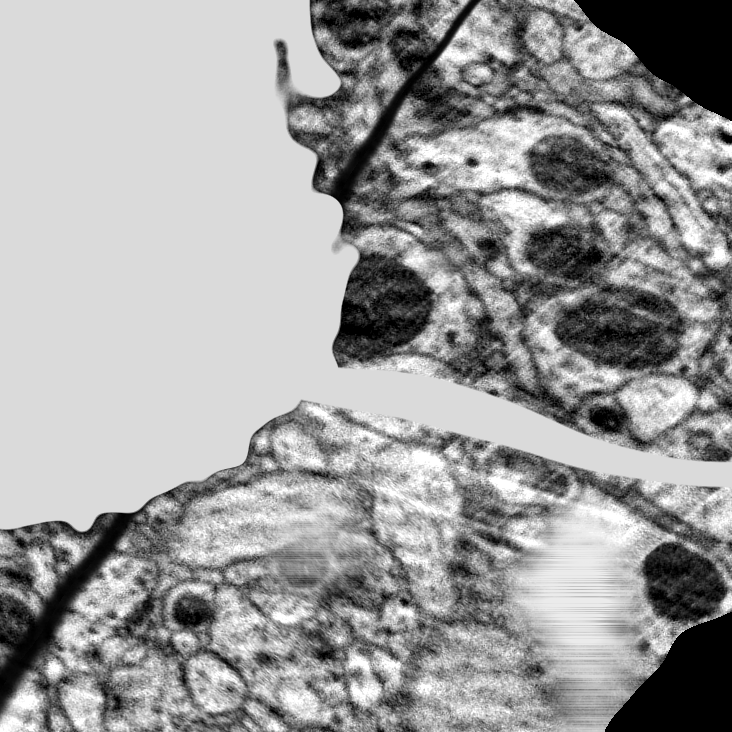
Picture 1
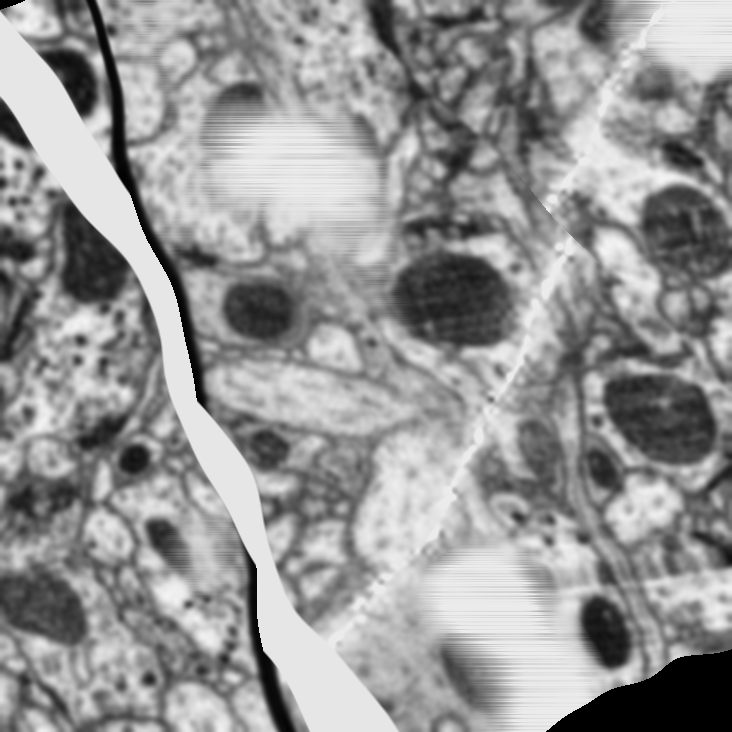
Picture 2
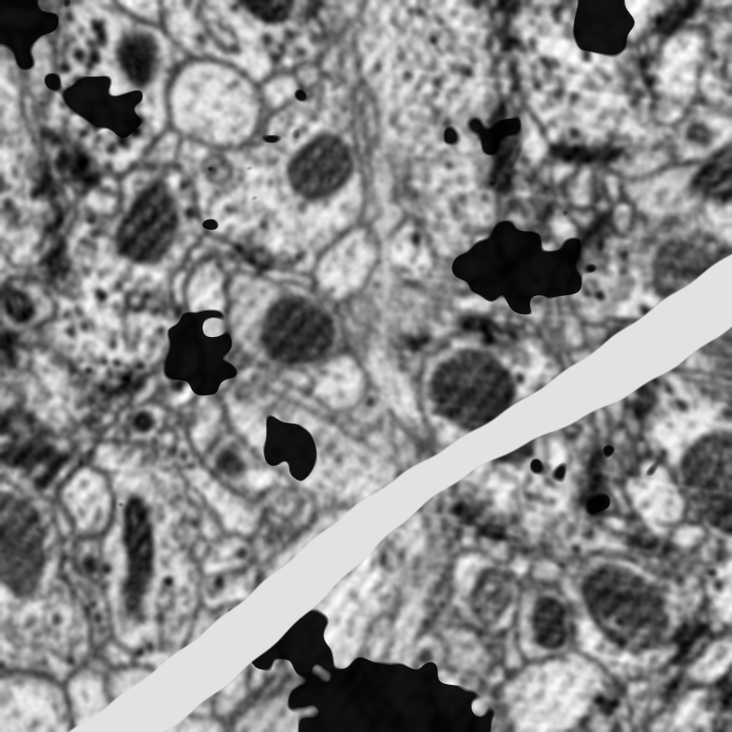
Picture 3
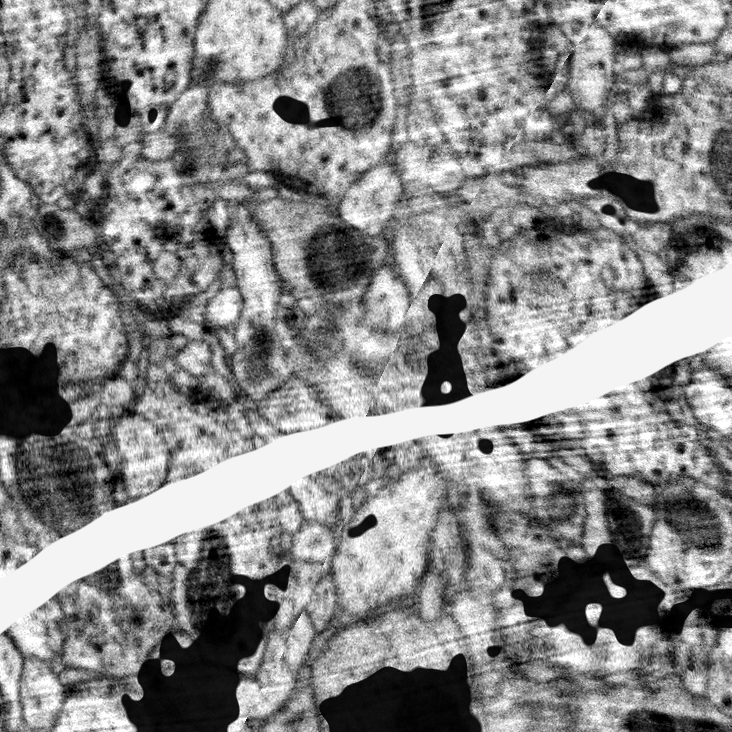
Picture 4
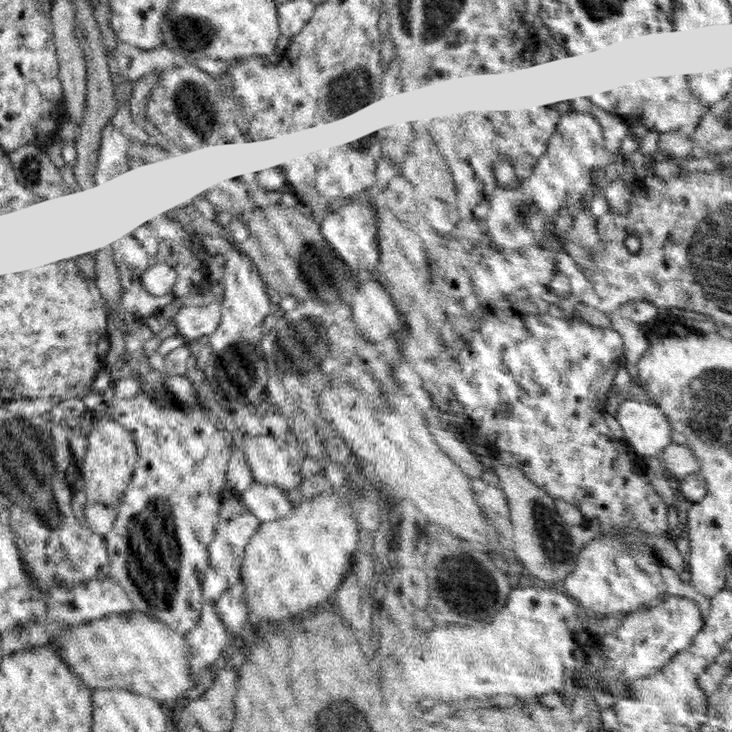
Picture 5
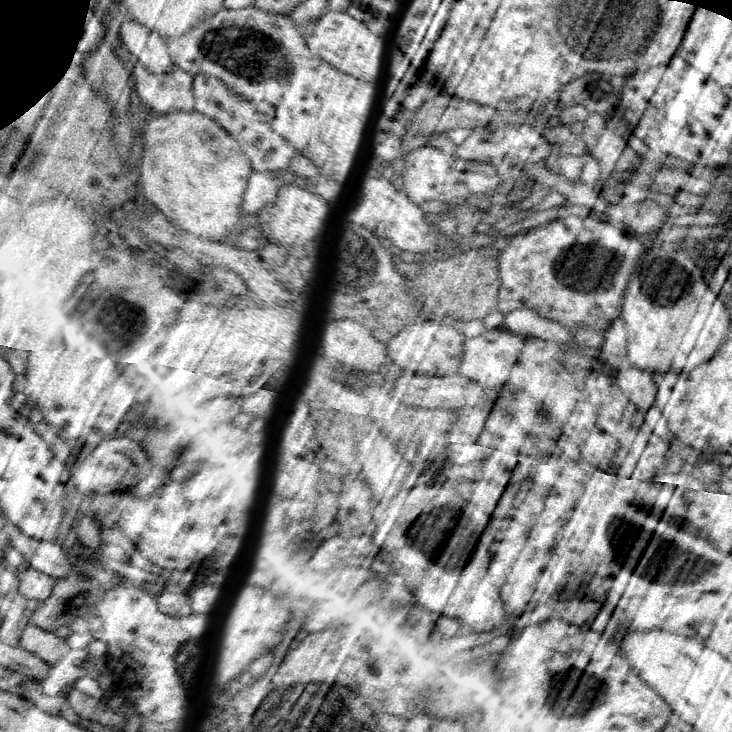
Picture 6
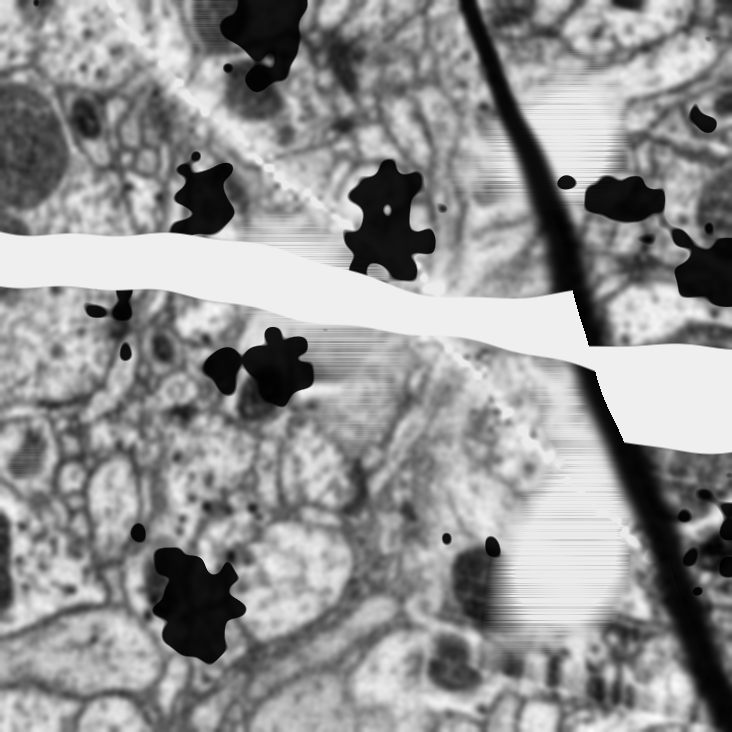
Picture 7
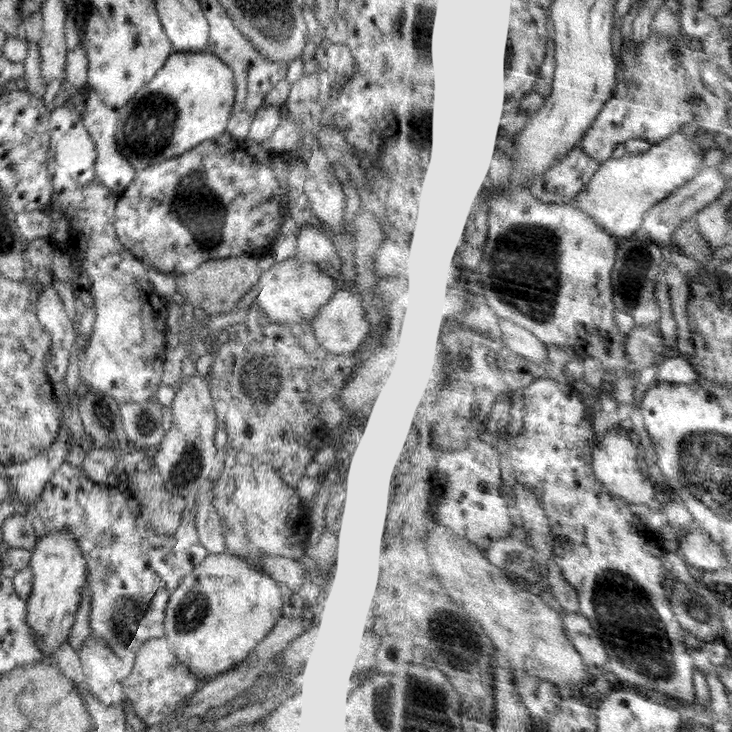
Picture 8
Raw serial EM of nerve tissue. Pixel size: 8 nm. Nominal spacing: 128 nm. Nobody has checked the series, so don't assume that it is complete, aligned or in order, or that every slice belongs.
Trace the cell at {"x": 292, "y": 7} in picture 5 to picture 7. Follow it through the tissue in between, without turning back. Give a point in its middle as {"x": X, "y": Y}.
{"x": 335, "y": 8}

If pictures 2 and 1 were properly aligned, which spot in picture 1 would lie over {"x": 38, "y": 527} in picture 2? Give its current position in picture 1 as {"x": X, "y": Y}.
{"x": 152, "y": 723}

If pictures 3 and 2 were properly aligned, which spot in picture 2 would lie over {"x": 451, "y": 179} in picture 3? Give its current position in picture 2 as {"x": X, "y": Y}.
{"x": 370, "y": 102}

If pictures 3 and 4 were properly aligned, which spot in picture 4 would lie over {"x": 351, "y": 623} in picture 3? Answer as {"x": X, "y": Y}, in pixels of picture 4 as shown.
{"x": 416, "y": 530}

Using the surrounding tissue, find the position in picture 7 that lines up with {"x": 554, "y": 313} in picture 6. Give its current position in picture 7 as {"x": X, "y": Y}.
{"x": 299, "y": 101}

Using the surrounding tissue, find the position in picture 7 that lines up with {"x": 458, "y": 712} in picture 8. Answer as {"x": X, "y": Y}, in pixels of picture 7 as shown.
{"x": 491, "y": 665}

